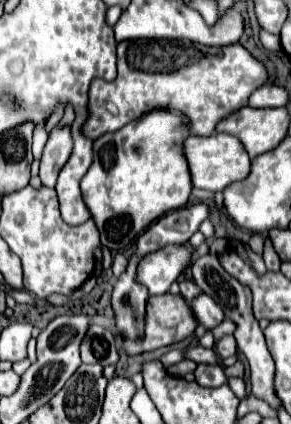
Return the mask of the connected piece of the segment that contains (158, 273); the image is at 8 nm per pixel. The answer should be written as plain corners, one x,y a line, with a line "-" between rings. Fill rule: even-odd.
189,242
169,244
151,252
139,262
137,280
149,288
149,294
165,294
179,274
191,264
193,246

